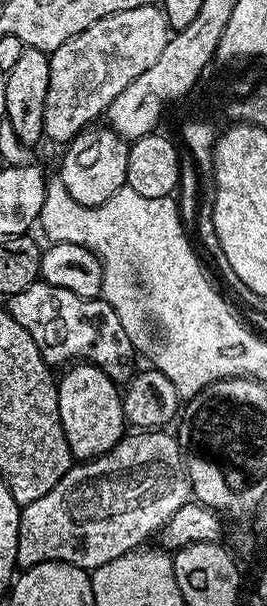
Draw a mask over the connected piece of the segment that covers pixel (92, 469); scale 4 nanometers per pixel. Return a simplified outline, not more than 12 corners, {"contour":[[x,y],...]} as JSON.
{"contour":[[167,430],[124,435],[19,513],[16,565],[94,570],[192,495]]}

